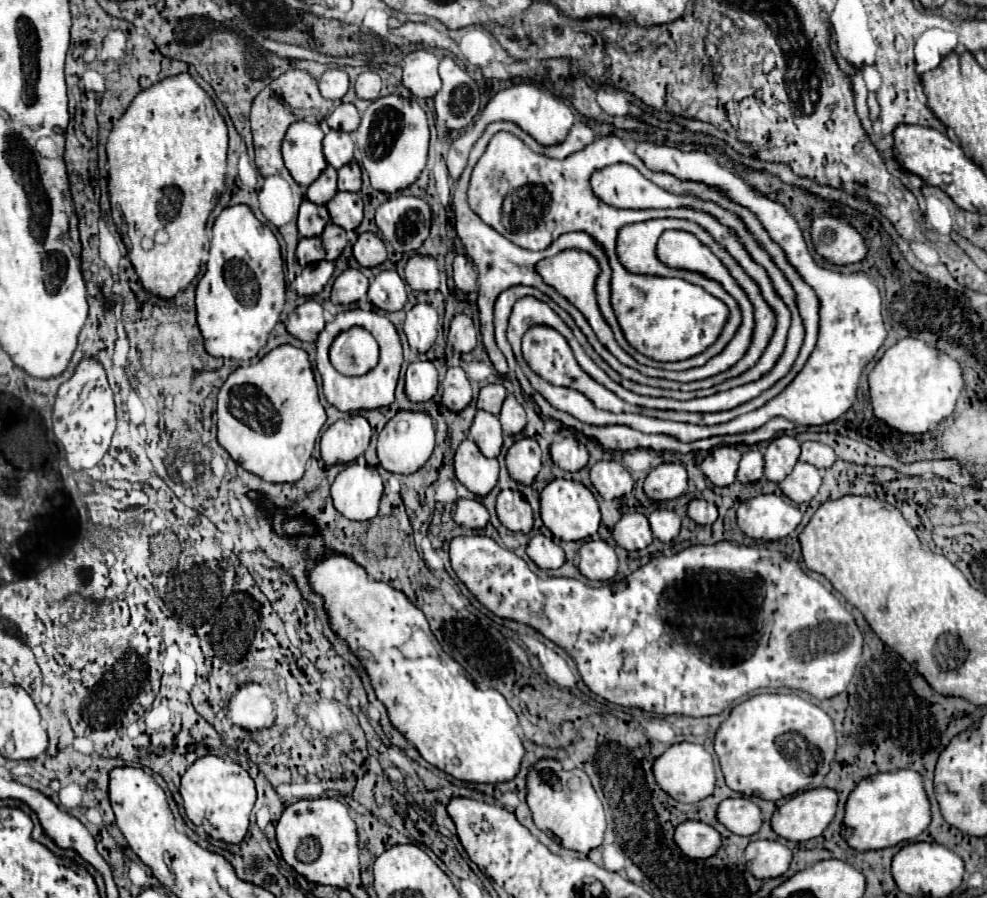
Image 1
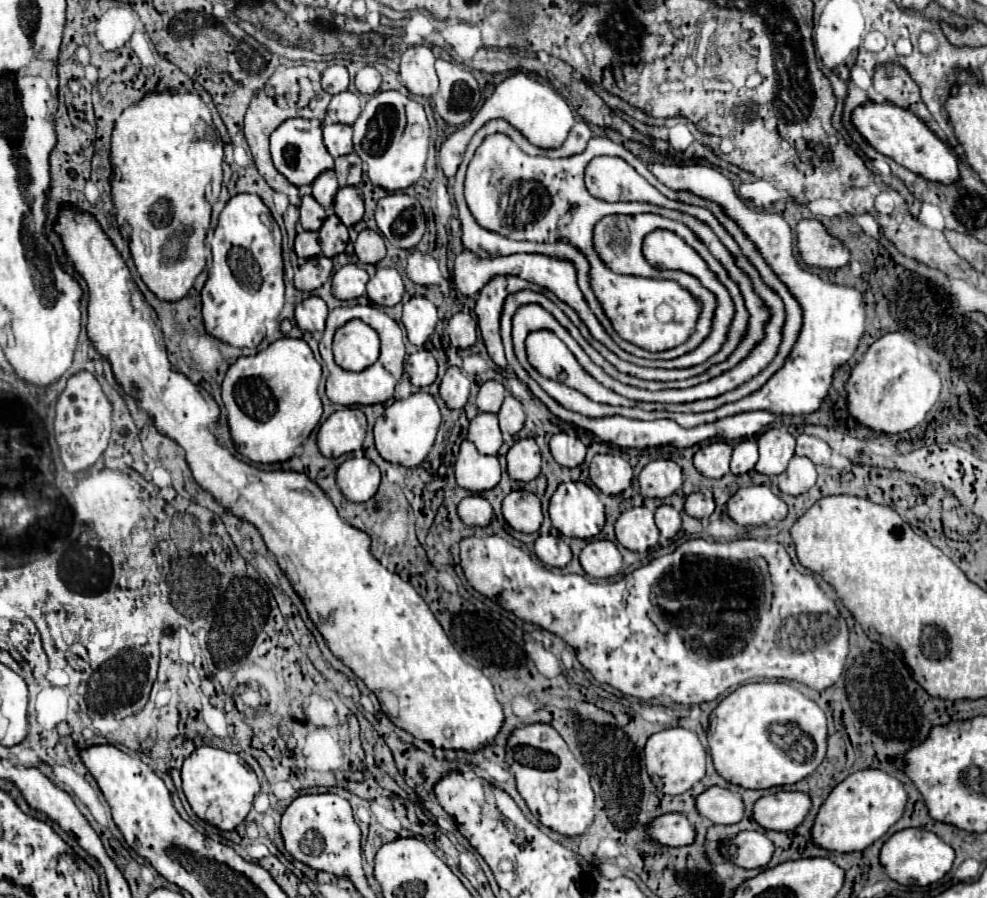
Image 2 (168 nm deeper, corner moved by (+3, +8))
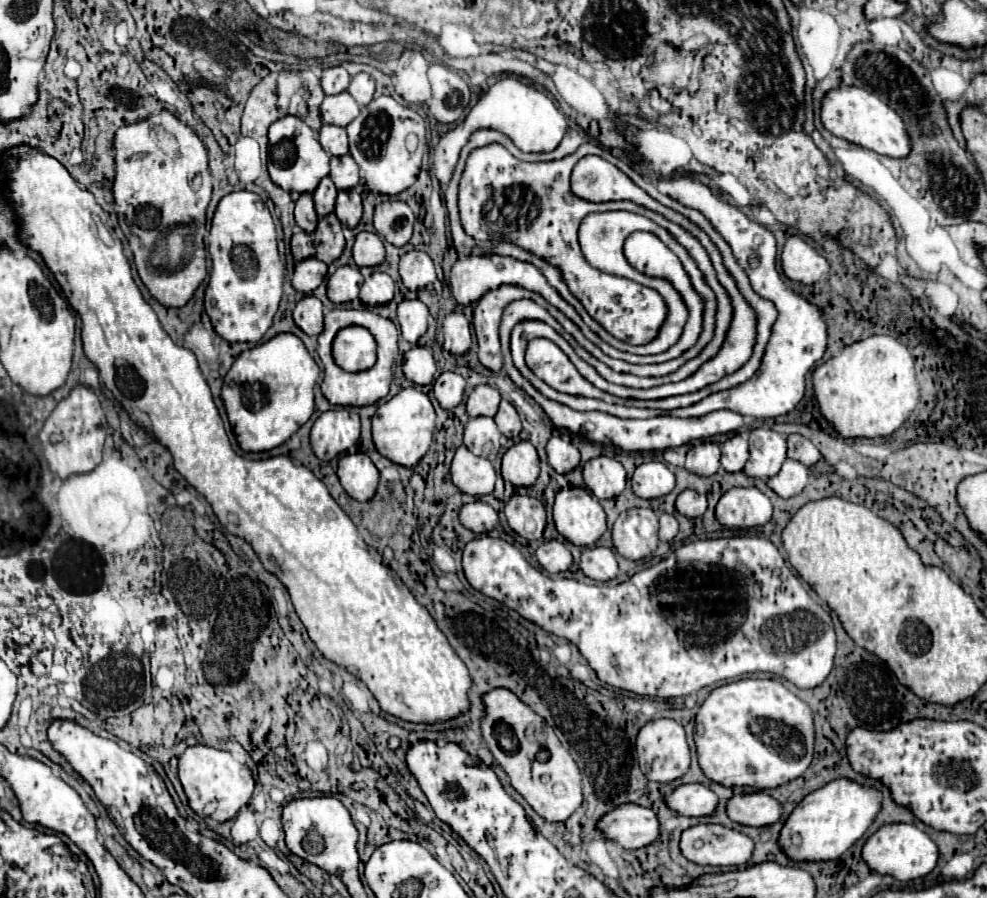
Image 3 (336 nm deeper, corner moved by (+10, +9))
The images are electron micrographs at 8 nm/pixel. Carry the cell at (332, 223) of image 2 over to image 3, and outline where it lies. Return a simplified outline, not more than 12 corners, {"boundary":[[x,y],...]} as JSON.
{"boundary":[[329,213],[313,231],[317,259],[333,263],[345,247],[343,225]]}

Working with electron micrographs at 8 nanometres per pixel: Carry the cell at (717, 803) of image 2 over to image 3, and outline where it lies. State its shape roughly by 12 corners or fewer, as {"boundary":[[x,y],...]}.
{"boundary":[[681,785],[669,807],[685,817],[707,817],[719,797],[707,785]]}

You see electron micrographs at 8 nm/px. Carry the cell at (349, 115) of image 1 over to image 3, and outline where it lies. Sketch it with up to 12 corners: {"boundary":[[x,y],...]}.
{"boundary":[[347,91],[325,97],[323,123],[347,127],[359,103]]}

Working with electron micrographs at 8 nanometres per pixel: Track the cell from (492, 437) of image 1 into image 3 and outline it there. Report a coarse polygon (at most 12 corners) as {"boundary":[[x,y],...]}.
{"boundary":[[491,417],[469,419],[463,445],[495,459],[499,437]]}

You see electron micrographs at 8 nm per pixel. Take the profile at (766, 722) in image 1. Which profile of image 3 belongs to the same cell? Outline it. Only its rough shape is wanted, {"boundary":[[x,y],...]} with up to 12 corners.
{"boundary":[[781,681],[709,693],[693,739],[725,787],[811,765],[813,713]]}

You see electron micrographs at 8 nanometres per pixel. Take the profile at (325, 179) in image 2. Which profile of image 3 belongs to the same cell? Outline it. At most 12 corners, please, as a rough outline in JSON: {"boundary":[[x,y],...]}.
{"boundary":[[323,177],[315,197],[317,215],[333,213],[337,187]]}

